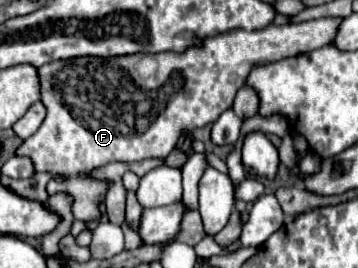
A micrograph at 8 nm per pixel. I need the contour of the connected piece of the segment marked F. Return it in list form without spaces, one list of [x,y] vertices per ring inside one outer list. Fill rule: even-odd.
[[[322,17],[304,23],[288,25],[270,25],[260,31],[236,29],[216,37],[208,37],[204,47],[192,47],[184,53],[158,53],[158,55],[126,55],[126,57],[76,57],[66,61],[54,61],[38,69],[42,103],[48,109],[48,115],[40,129],[28,137],[16,155],[26,155],[34,161],[36,171],[50,171],[66,175],[64,183],[50,181],[48,195],[56,191],[68,191],[74,197],[74,219],[80,221],[101,221],[102,215],[98,201],[104,199],[108,191],[108,181],[94,181],[80,177],[82,173],[92,171],[94,167],[106,165],[110,161],[142,161],[150,157],[168,157],[176,147],[182,131],[192,131],[194,127],[204,127],[214,123],[226,109],[232,107],[236,91],[244,85],[246,75],[258,63],[280,61],[286,57],[296,57],[310,53],[328,43],[334,43],[336,31],[342,23],[342,17]]]

